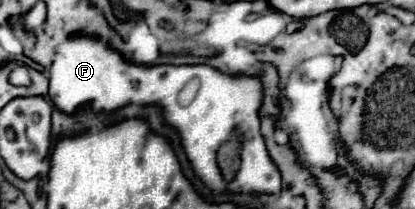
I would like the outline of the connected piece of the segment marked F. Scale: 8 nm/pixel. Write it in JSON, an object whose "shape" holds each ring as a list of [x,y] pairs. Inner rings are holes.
{"shape":[[[72,33],[68,35],[68,39],[58,47],[52,65],[48,67],[48,75],[50,75],[50,97],[54,101],[54,105],[64,111],[64,113],[74,113],[78,109],[78,105],[82,103],[92,103],[94,107],[102,107],[106,111],[118,109],[122,105],[128,103],[136,103],[136,105],[146,105],[146,103],[158,103],[164,107],[164,117],[170,125],[174,125],[180,131],[182,137],[182,147],[196,171],[196,175],[216,193],[222,191],[242,191],[242,193],[278,193],[282,189],[280,183],[280,171],[274,165],[274,161],[270,159],[270,153],[266,149],[264,137],[260,133],[260,107],[262,107],[262,99],[264,99],[264,85],[260,77],[254,75],[226,75],[214,67],[208,65],[134,65],[130,61],[126,61],[116,49],[112,49],[106,41],[92,37],[92,35],[80,35],[80,33]],[[196,77],[196,91],[190,91],[192,97],[182,97],[182,89]],[[232,135],[240,137],[242,141],[242,163],[240,169],[236,173],[236,177],[232,181],[224,181],[218,161],[216,161],[216,151],[218,147],[230,139]]]}

